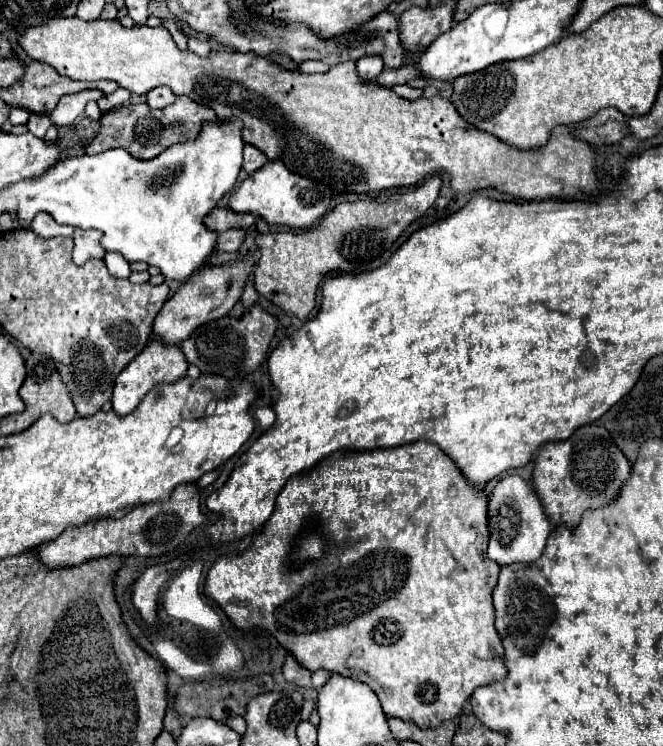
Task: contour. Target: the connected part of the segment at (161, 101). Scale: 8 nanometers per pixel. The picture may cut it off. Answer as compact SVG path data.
M157 86L157 88L153 88L153 90L147 94L147 104L149 104L151 108L165 108L165 106L173 104L175 98L177 98L177 96L175 96L167 86Z

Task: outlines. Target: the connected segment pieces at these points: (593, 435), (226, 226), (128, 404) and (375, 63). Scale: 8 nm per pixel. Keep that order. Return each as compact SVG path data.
M589 424L563 442L549 442L539 448L533 468L533 488L553 526L565 524L577 528L585 510L597 510L615 502L629 474L631 464L607 430L599 424Z
M215 208L215 210L211 210L211 214L207 214L203 218L203 224L209 230L215 230L217 234L225 232L225 230L231 230L231 228L243 228L245 230L253 222L255 222L253 214L237 214L229 208Z
M161 338L151 340L143 352L139 356L133 358L133 362L127 364L127 368L117 376L115 382L115 390L113 390L113 410L119 412L119 416L125 416L129 412L133 412L139 402L143 400L143 396L157 384L165 384L165 382L175 382L179 378L183 378L187 374L187 360L183 358L183 352L179 350L179 346L169 346L165 344Z
M363 56L357 60L357 72L363 78L375 78L383 68L383 58L381 56Z

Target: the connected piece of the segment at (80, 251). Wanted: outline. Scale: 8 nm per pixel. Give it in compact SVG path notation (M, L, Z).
M75 228L73 240L75 240L75 248L73 248L73 262L75 264L83 264L91 258L103 258L105 256L105 248L99 242L101 234L97 230Z

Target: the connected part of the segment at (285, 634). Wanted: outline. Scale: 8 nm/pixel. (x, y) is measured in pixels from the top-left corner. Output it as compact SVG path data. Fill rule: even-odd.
M417 440L397 448L379 448L379 450L363 450L363 452L339 450L329 458L323 458L323 462L319 462L315 468L293 476L291 482L285 484L285 488L277 496L275 512L259 528L253 544L239 554L217 558L217 562L211 566L207 574L203 590L229 616L235 628L243 632L261 628L269 636L273 636L273 640L279 646L287 648L299 662L303 662L307 670L315 672L323 668L369 684L371 690L377 694L381 708L387 716L413 720L417 722L419 728L435 728L445 720L457 718L463 704L469 700L475 688L483 684L491 684L493 680L503 680L507 676L501 658L503 656L501 638L495 630L495 608L493 608L493 590L501 566L487 558L487 542L489 542L487 504L489 498L485 494L485 486L469 484L463 472L459 470L459 466L447 454L443 454L443 450L439 450L439 446L433 442ZM307 530L317 530L323 536L327 550L323 552L321 558L313 562L291 566L291 552L295 550L295 540Z

